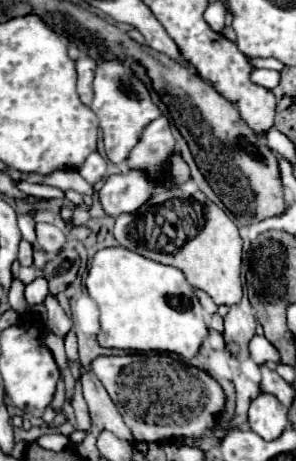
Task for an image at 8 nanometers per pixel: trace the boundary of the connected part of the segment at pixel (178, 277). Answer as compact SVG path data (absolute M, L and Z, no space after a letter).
M107 247L93 255L85 287L89 297L99 307L101 331L97 335L97 341L101 347L133 351L169 351L181 355L183 359L191 359L199 351L203 339L207 337L207 325L203 319L201 303L195 297L193 287L185 281L185 275L179 269L173 269L171 265L161 265L131 249Z

